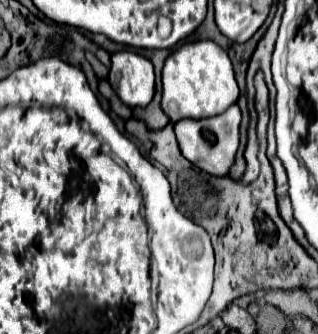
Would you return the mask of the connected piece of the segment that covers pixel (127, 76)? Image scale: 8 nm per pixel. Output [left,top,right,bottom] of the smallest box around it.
[108,50,154,106]

